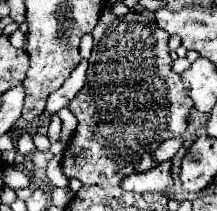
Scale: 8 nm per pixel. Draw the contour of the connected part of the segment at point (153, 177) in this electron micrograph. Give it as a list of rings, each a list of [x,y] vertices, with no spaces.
[[[171,161],[159,163],[155,169],[149,169],[147,173],[131,173],[121,181],[121,187],[125,191],[149,191],[149,193],[165,193],[165,189],[173,185],[171,179]]]

